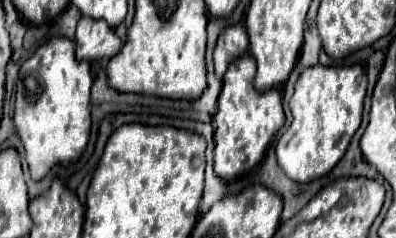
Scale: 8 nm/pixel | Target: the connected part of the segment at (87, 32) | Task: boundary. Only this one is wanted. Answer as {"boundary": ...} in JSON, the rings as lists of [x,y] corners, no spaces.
{"boundary":[[[88,16],[80,18],[74,42],[76,42],[76,58],[88,62],[112,58],[122,46],[122,40],[114,34],[114,30],[106,22],[96,22],[94,18]]]}

